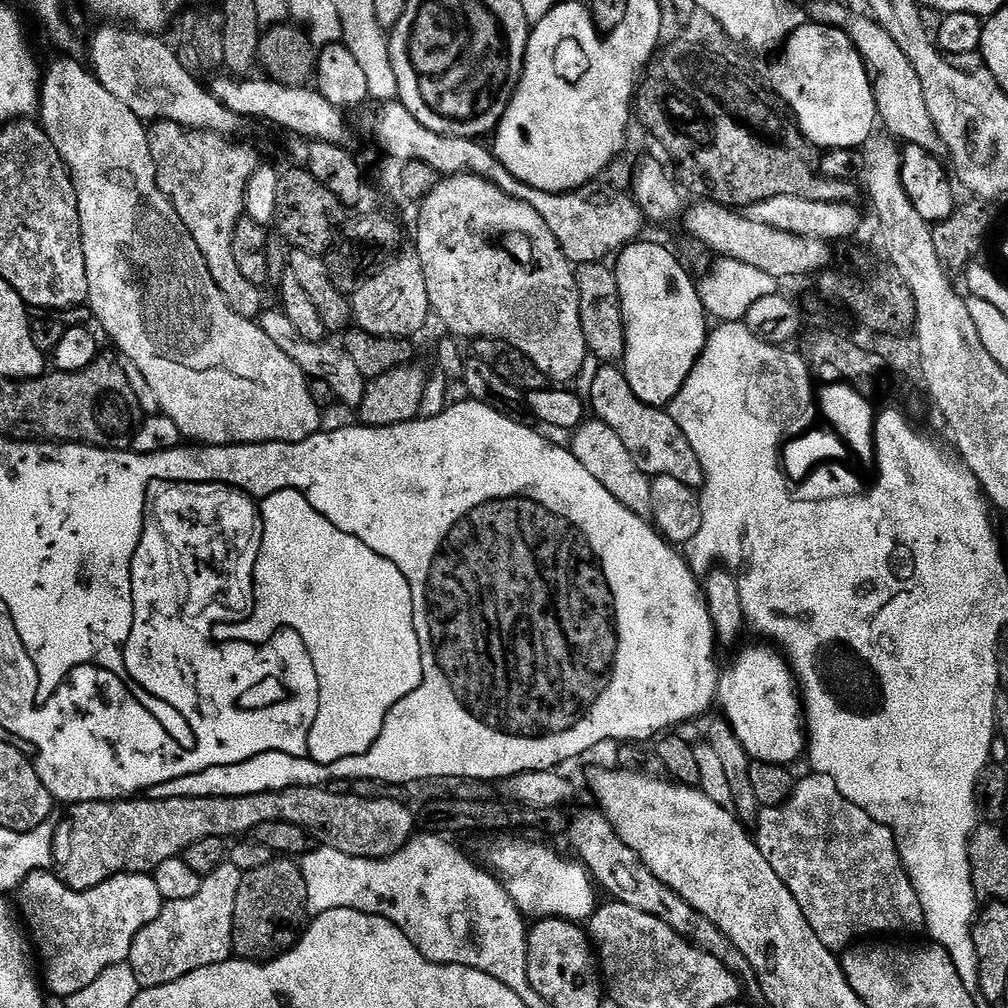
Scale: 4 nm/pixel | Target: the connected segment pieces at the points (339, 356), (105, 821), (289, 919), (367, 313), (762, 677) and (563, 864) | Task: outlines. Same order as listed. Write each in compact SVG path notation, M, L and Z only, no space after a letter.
M283 310L261 312L258 323L262 331L272 339L274 346L278 346L278 350L282 350L282 354L286 354L286 358L294 361L309 380L321 380L328 383L334 389L336 399L341 405L344 403L352 410L359 409L362 398L368 389L369 381L365 380L363 374L358 371L358 365L351 360L350 354L343 346L339 343L307 341L298 334L297 327L290 322Z
M293 786L290 788L283 788L280 792L259 792L258 794L246 794L245 796L179 796L178 798L166 798L165 800L139 798L82 802L81 804L71 805L71 807L65 811L68 813L65 814L64 821L59 821L59 823L55 825L55 836L53 838L54 872L67 888L72 888L76 892L85 892L94 886L98 886L102 882L106 882L110 878L121 876L127 872L151 874L156 871L158 866L162 866L162 862L183 857L184 851L194 842L202 842L202 838L229 838L228 836L240 838L245 834L252 833L258 826L262 826L262 822L290 822L290 826L298 826L302 830L306 830L317 845L325 848L333 848L334 850L342 850L342 854L350 854L358 858L384 860L387 856L393 856L398 850L402 850L402 846L406 846L417 831L417 817L416 820L412 817L412 812L407 808L408 806L407 803L398 800L372 800L366 794L360 794L360 796L355 796L355 794L330 794L327 787L324 786Z
M274 858L266 862L266 866L258 866L258 870L243 873L237 902L234 904L232 952L239 959L257 962L278 957L300 941L309 916L303 867L292 858Z
M415 254L400 256L391 261L387 266L379 269L375 274L368 277L355 292L351 293L352 315L355 323L364 332L375 336L398 336L401 338L415 337L415 332L420 332L430 320L430 298L426 294L426 277L422 270L422 262Z
M759 643L753 648L742 649L737 654L736 661L725 670L722 716L728 721L738 742L742 742L752 760L760 760L764 764L792 766L806 752L806 712L802 707L802 693L796 676L792 673L792 665L787 659L771 643Z
M512 838L497 839L500 841L493 846L488 860L492 863L491 871L504 885L524 917L536 922L550 919L584 922L591 917L598 907L598 888L583 864L559 856L544 844L508 839Z

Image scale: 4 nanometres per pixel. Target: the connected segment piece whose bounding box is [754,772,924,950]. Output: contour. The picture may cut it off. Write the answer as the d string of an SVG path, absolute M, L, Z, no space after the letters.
M812 772L807 775L802 777L801 780L799 777L795 781L786 802L782 802L773 808L763 809L760 815L756 817L754 821L754 827L756 827L756 832L754 828L754 839L758 850L762 850L762 858L766 858L766 862L770 862L770 866L774 866L774 874L778 874L778 878L782 878L782 882L786 882L790 894L794 894L794 898L798 902L798 906L802 906L802 914L806 914L806 922L810 922L810 930L814 930L814 934L818 934L818 942L822 942L822 946L833 950L844 950L861 938L883 937L880 936L883 932L921 931L924 928L922 906L918 902L918 894L910 882L908 872L900 861L900 855L896 849L896 839L892 831L879 824L874 818L870 818L870 814L866 814L866 810L854 806L854 802L847 800L838 790L834 778L823 776L820 772Z

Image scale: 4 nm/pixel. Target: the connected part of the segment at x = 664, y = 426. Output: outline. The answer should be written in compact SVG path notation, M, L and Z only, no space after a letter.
M605 363L598 370L594 379L593 390L590 395L590 402L594 411L595 419L600 420L618 438L622 438L626 450L634 457L634 462L647 474L647 476L669 476L678 478L686 486L694 489L701 489L704 486L704 471L702 462L698 462L698 454L694 454L694 446L686 442L686 434L674 422L671 411L663 408L655 408L646 402L642 402L630 390L630 386L624 377L623 367L615 363Z

